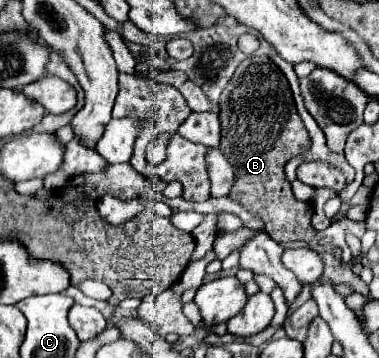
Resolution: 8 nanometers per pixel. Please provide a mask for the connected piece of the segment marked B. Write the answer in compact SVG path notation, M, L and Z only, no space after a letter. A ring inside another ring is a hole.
M267 56L245 58L231 82L225 86L219 100L221 120L221 146L219 150L235 170L235 182L229 198L239 202L247 212L257 214L265 222L265 230L277 242L281 240L307 240L317 236L311 226L313 202L301 202L291 190L285 176L285 164L311 148L311 138L301 122L293 94L283 72Z

